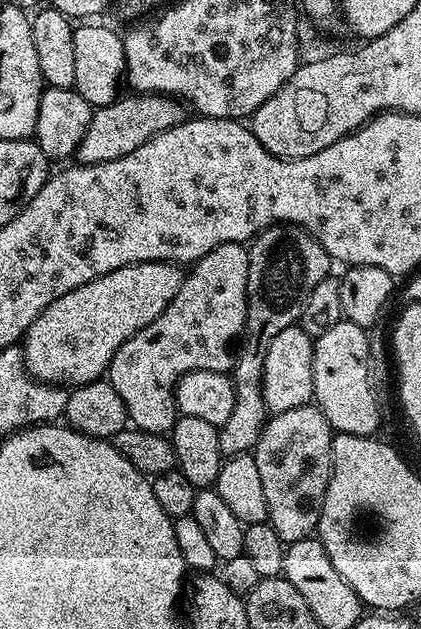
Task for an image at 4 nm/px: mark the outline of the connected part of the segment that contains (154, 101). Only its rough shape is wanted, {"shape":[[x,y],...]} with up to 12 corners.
{"shape":[[122,95],[94,111],[80,163],[123,158],[187,119],[176,98]]}

